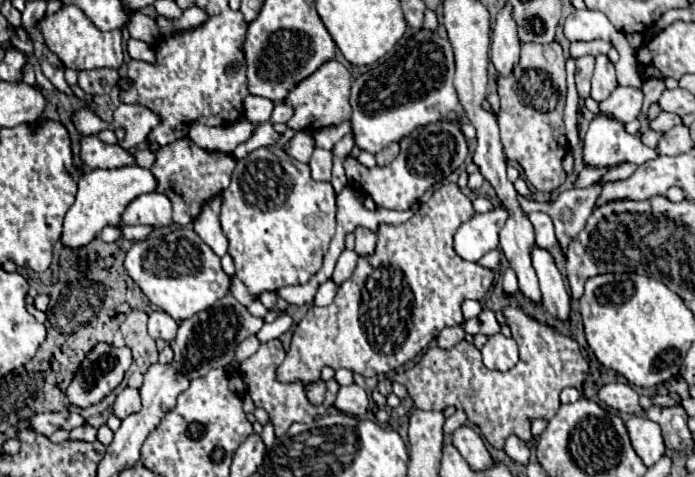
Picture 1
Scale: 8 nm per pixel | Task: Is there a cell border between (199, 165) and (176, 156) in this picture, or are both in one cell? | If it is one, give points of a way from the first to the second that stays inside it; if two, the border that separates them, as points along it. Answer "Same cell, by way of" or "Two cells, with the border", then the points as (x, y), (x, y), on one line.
Same cell, by way of (187, 161)

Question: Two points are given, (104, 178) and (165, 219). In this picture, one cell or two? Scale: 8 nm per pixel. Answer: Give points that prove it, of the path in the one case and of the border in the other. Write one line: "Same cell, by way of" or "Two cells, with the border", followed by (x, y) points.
Two cells, with the border (119, 226), (120, 216), (123, 214), (124, 208), (133, 199), (145, 193), (155, 192)

